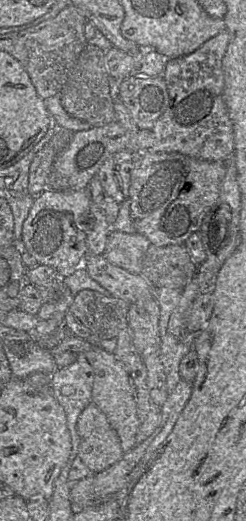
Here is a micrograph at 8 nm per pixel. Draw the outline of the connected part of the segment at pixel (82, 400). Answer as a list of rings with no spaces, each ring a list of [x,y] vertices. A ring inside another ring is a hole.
[[[78,353],[74,363],[56,369],[51,376],[51,392],[65,411],[67,427],[71,435],[72,456],[70,460],[78,456],[80,438],[76,424],[83,409],[92,403],[93,382],[94,371],[84,353]]]

